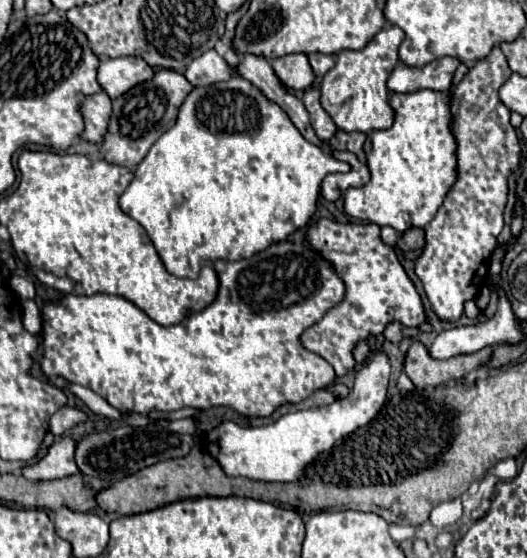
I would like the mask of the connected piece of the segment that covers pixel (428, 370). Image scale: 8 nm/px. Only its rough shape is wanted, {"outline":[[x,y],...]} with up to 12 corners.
{"outline":[[413,342],[403,372],[417,388],[437,386],[479,368],[491,348],[433,360]]}

